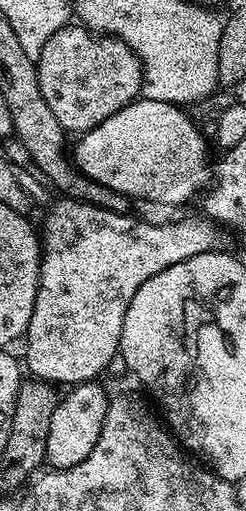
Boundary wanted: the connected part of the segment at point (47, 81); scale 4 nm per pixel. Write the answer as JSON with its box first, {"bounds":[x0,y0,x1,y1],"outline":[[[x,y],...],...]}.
{"bounds":[37,25,143,133],"outline":[[[68,25],[57,29],[57,33],[53,33],[49,41],[45,41],[45,47],[37,57],[37,74],[45,105],[53,109],[53,117],[57,117],[57,121],[67,133],[82,133],[99,127],[101,121],[113,117],[113,113],[125,109],[125,105],[140,98],[143,89],[143,68],[130,47],[121,39],[100,37],[82,25]]]}

